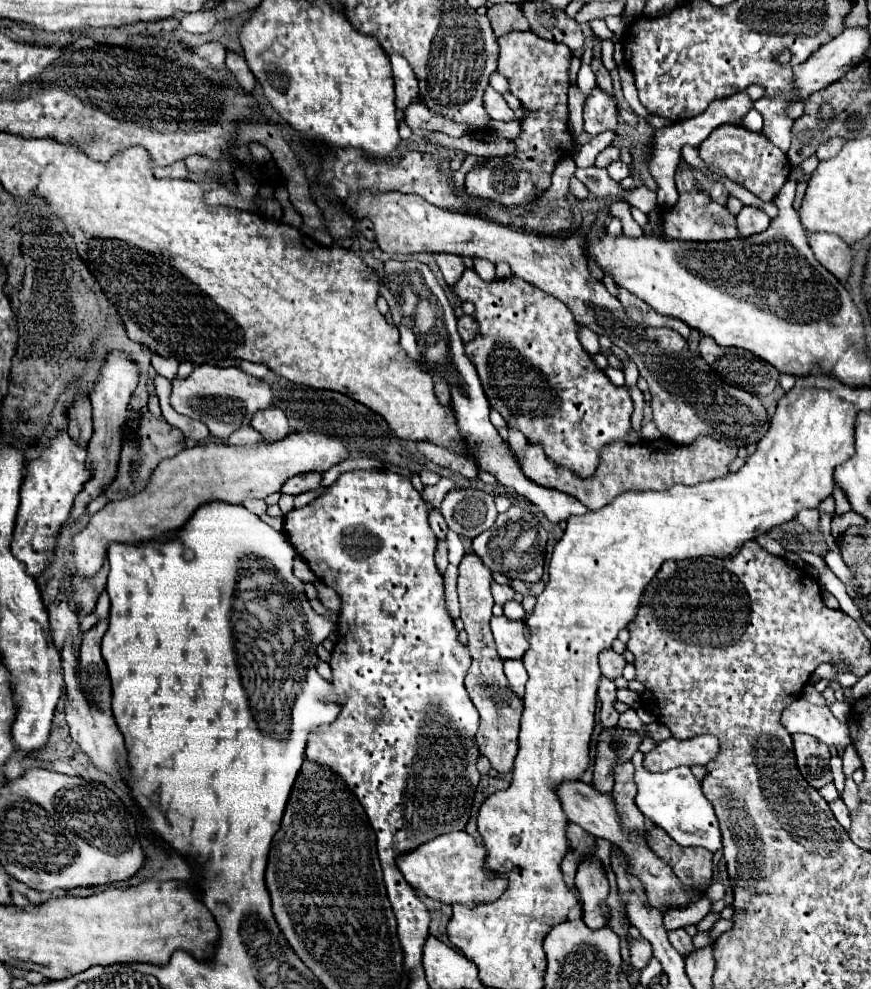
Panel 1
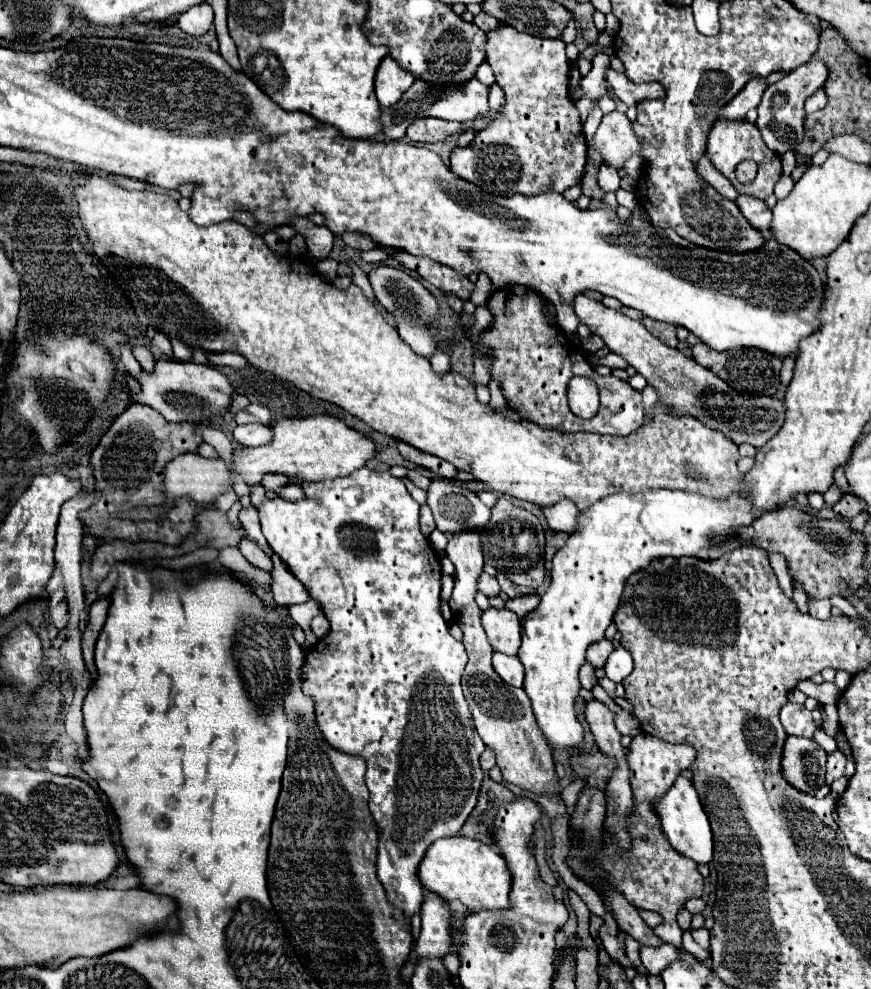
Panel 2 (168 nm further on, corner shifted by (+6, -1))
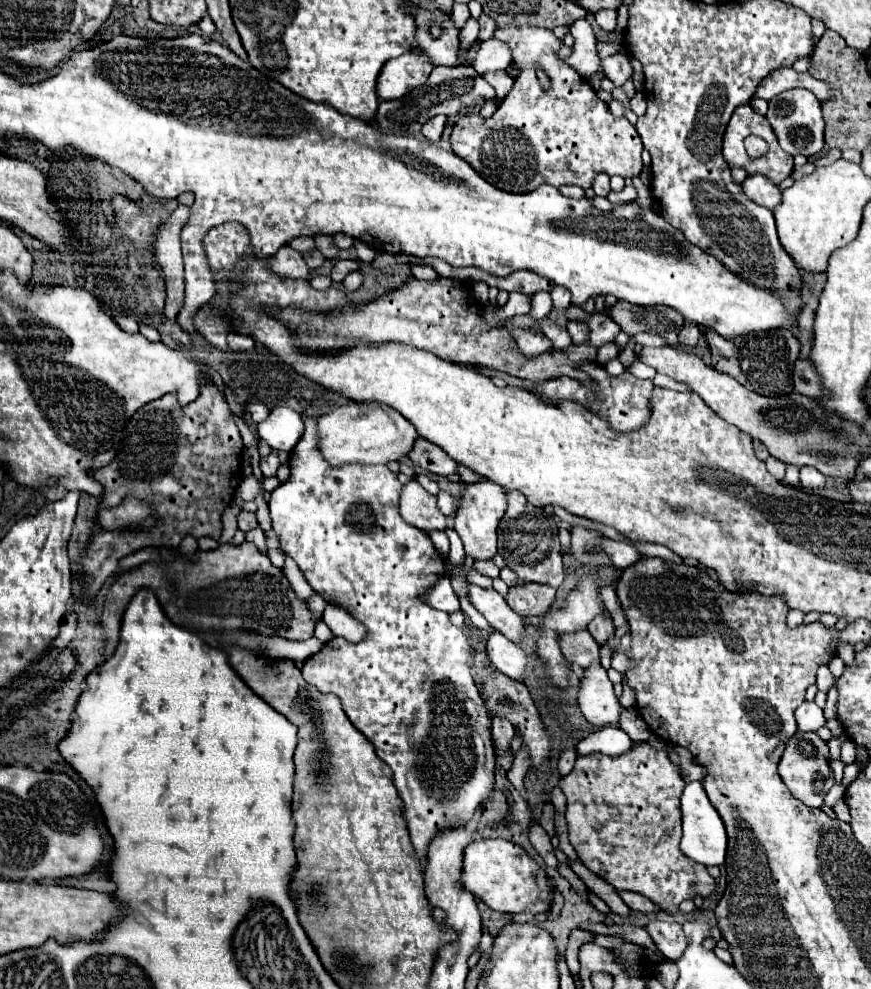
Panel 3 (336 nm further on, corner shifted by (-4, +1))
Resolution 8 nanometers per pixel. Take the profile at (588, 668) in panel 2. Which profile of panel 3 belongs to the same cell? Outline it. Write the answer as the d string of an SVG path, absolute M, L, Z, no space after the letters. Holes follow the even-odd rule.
M580 630L578 634L570 634L562 638L562 652L570 662L588 668L592 664L600 664L600 646L594 642L588 630Z

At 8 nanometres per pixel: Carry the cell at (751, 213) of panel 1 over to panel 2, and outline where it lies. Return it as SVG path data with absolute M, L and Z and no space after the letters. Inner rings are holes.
M742 194L736 198L736 204L754 228L760 228L760 232L764 232L764 230L768 232L770 222L772 222L772 210L764 204L764 200L760 200L756 196Z

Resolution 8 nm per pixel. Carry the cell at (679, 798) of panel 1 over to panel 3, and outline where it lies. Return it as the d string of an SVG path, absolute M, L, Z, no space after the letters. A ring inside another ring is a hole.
M688 782L684 792L680 797L680 807L682 813L682 828L684 834L680 841L680 849L688 858L694 862L700 862L704 866L720 866L724 864L726 858L726 830L722 824L722 818L710 804L704 788L700 782Z

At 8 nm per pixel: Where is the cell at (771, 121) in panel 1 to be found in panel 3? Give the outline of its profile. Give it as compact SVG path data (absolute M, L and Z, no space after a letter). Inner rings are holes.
M796 88L796 90L786 90L778 96L774 96L768 102L768 114L766 114L780 146L784 152L796 156L814 156L824 148L824 120L820 112L820 102L816 96L806 90L806 88Z

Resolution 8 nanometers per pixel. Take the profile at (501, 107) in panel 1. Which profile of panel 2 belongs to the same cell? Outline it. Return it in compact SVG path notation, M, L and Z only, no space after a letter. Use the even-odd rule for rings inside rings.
M472 78L464 84L450 84L450 86L442 86L442 88L428 84L424 80L416 80L394 106L388 106L382 110L382 132L390 140L400 140L406 136L406 128L418 118L434 116L434 118L442 118L442 120L468 122L468 120L476 120L476 118L488 116L488 114L490 114L488 86L484 86L478 78Z

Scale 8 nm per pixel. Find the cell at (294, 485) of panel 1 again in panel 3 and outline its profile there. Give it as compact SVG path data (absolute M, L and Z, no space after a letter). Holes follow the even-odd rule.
M270 454L266 460L262 460L262 462L260 462L262 474L264 474L266 478L274 478L274 476L276 476L276 470L278 470L278 466L280 466L280 460L278 460L274 454Z

